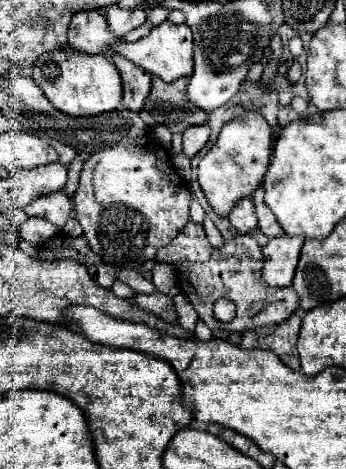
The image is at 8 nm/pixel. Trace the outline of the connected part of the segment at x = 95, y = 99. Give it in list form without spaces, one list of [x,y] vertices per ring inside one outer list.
[[[49,51],[39,55],[31,77],[43,89],[45,97],[65,115],[89,117],[109,113],[121,107],[123,83],[117,67],[103,55],[81,55],[79,51]]]

